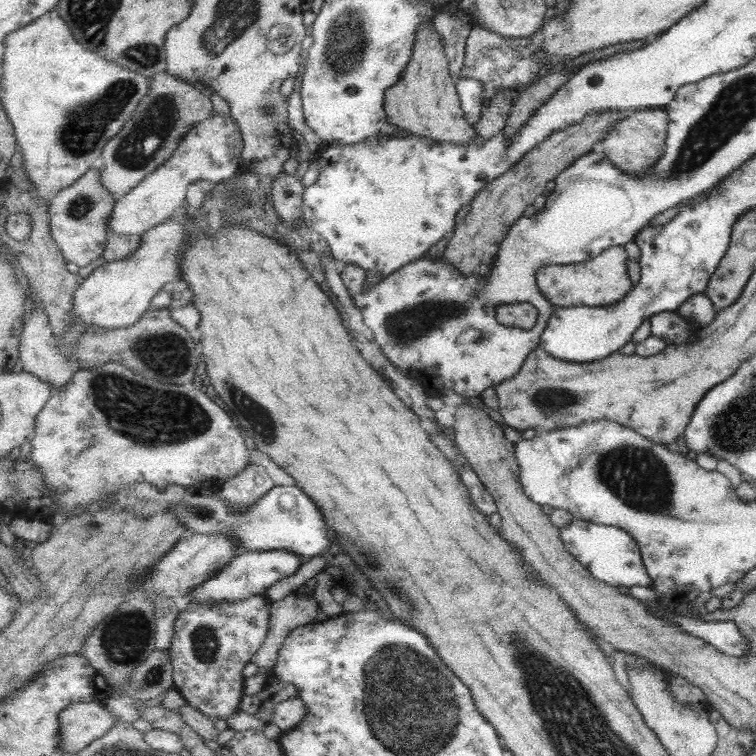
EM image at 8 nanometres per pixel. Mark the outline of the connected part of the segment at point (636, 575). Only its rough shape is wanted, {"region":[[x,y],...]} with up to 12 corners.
{"region":[[573,518],[559,535],[593,578],[652,586],[624,530]]}

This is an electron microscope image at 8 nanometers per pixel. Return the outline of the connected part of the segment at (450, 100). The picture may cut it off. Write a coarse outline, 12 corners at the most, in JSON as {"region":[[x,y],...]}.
{"region":[[434,18],[386,93],[388,122],[461,146],[477,132],[462,109]]}

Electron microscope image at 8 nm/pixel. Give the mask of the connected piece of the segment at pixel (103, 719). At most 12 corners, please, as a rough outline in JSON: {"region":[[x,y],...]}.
{"region":[[102,699],[60,714],[65,752],[83,750],[116,725]]}

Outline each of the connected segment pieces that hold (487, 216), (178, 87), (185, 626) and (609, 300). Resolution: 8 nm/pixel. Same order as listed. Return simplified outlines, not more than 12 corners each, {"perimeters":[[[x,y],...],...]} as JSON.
{"perimeters":[[[617,111],[553,130],[477,193],[443,258],[486,279],[509,229]],[[151,75],[104,146],[101,182],[121,200],[169,161],[209,96]],[[272,601],[192,602],[174,622],[176,688],[223,724],[269,636]],[[622,246],[536,272],[551,304],[621,300],[633,286]]]}

